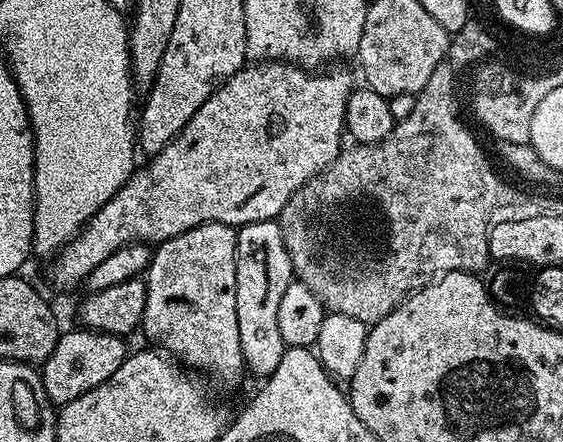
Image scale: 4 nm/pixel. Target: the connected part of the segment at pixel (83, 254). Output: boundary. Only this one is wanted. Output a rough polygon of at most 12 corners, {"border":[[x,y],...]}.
{"border":[[257,60],[57,251],[54,284],[208,222],[274,221],[355,89]]}

